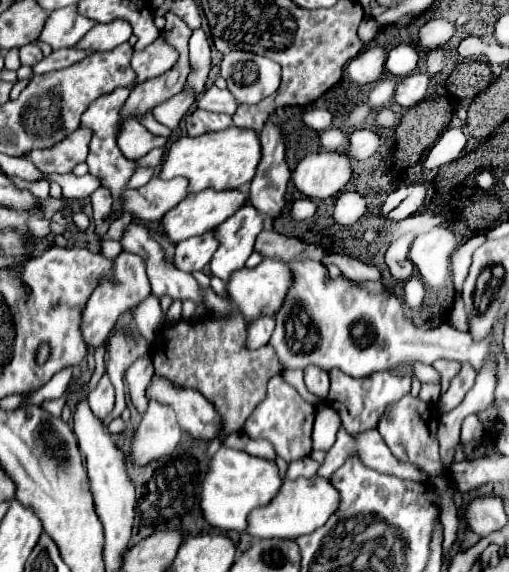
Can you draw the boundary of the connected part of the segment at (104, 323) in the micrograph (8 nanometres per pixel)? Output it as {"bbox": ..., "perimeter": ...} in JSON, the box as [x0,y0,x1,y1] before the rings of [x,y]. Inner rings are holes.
{"bbox":[80,252,150,348],"perimeter":[[[122,252],[116,260],[114,260],[114,280],[102,280],[102,284],[92,292],[84,312],[82,312],[82,320],[80,320],[80,334],[84,338],[84,342],[90,348],[100,348],[106,346],[108,336],[112,326],[116,324],[116,320],[120,318],[122,312],[130,310],[132,306],[140,304],[148,294],[150,294],[150,282],[146,278],[146,268],[144,268],[144,260],[136,254],[130,252]]]}

